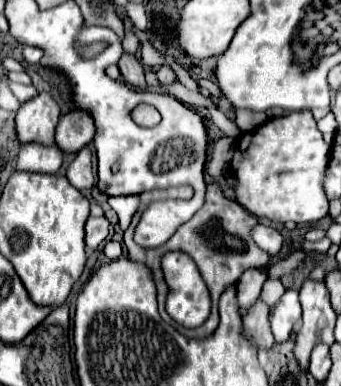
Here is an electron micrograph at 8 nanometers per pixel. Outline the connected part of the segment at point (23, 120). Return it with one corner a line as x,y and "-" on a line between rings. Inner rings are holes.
39,92
35,98
21,104
17,110
17,136
21,142
41,142
51,144
55,136
55,126
59,122
61,108
51,94

